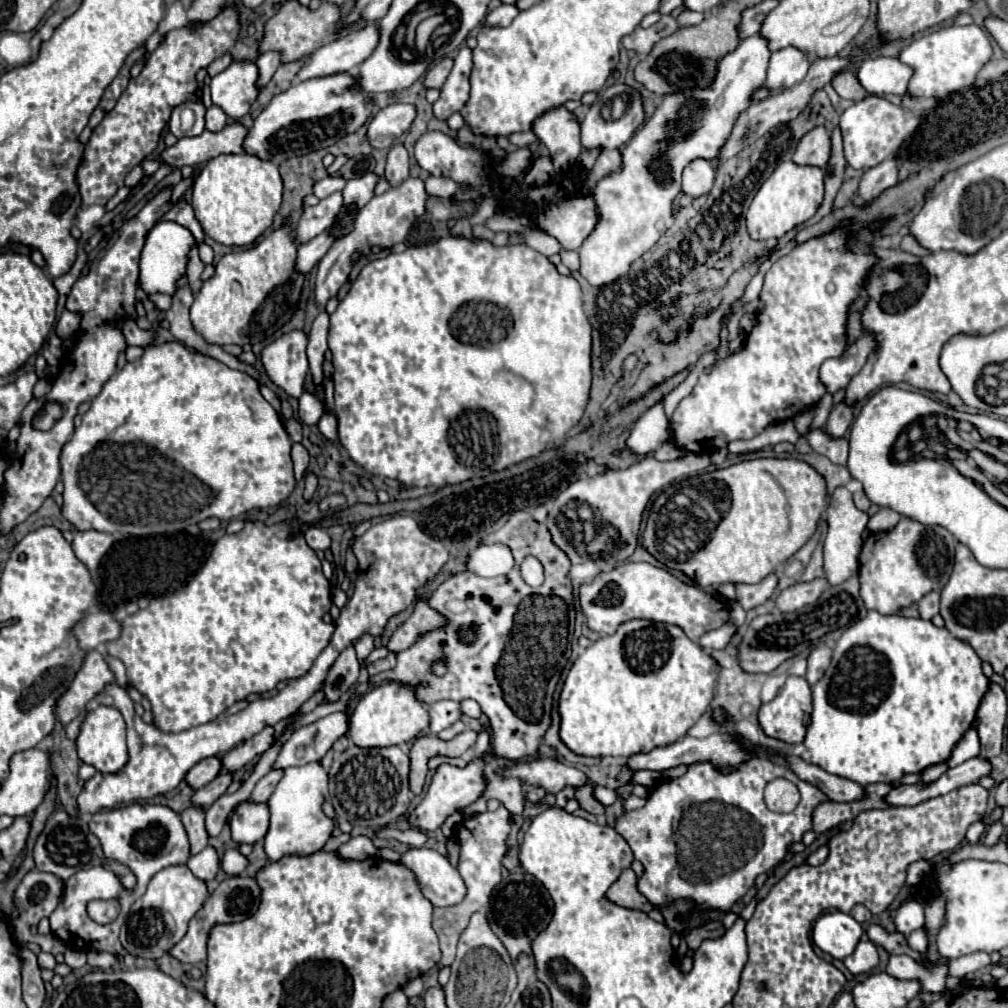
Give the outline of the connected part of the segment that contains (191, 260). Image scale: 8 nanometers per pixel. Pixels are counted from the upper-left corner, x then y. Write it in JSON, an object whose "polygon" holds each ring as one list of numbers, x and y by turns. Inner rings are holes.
{"polygon":[[192,245,190,251,188,251,188,263,186,263,186,275,188,275,188,281,190,281,190,287,194,293,198,293,198,287,202,285,200,281,200,273,204,269,204,263,200,261,198,257,198,245]]}

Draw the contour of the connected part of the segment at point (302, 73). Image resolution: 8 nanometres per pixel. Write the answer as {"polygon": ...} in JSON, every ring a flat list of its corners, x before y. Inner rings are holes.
{"polygon":[[370,25,366,31,354,31,354,35,346,35,338,41,332,41,318,51,314,51,308,61,298,71,300,81,328,77,338,73,350,73,370,51,374,51,374,43,378,43,378,27]]}

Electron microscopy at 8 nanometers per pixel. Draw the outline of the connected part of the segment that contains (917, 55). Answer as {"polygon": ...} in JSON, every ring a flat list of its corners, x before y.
{"polygon":[[976,23,966,27,950,25,914,39,898,53,898,59,914,69,906,89,908,95,944,99,950,93,974,85,978,71,992,59,992,45,986,29]]}

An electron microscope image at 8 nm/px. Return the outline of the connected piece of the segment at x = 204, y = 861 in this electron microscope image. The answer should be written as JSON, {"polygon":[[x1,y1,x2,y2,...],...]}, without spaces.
{"polygon":[[204,847,198,855,188,859,188,869,202,881,212,881,220,869,220,857,214,847]]}

